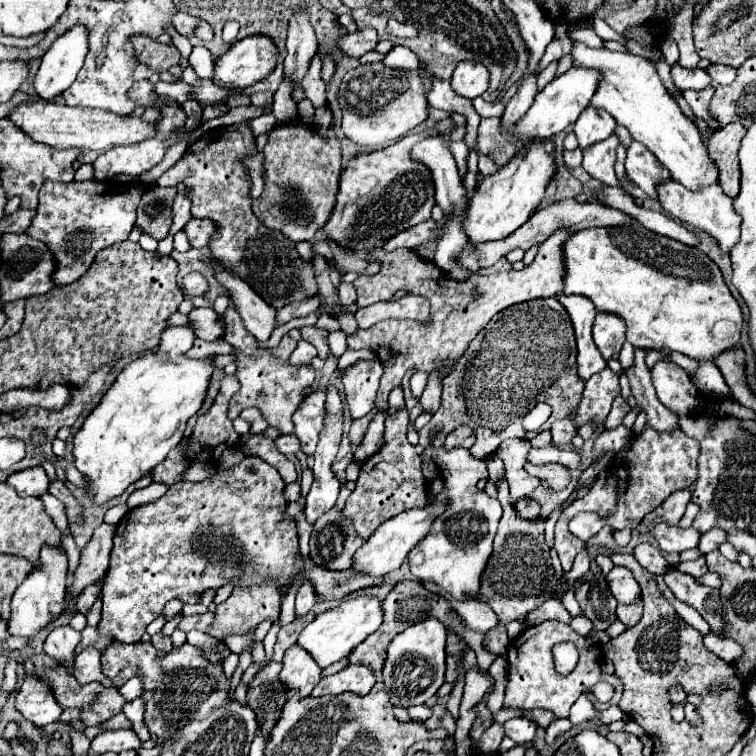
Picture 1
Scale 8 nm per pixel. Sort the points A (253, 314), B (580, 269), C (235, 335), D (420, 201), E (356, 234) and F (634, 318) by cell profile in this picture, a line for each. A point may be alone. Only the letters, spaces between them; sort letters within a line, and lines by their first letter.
A
B F
C
D E

